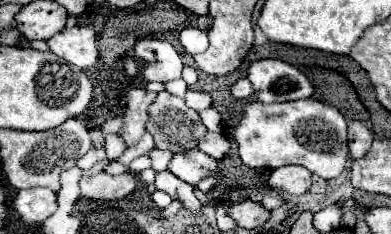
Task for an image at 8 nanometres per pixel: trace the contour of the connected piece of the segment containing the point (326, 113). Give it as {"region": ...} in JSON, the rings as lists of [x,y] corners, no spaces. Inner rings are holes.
{"region":[[[259,100],[245,106],[245,114],[235,128],[239,156],[249,168],[281,168],[299,164],[313,174],[331,180],[343,174],[347,162],[347,124],[343,114],[319,100],[295,100],[279,104],[263,104]]]}

